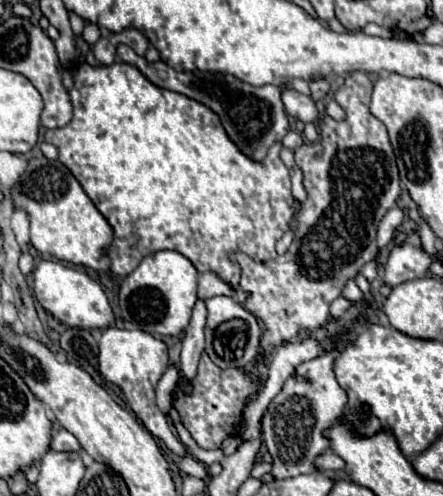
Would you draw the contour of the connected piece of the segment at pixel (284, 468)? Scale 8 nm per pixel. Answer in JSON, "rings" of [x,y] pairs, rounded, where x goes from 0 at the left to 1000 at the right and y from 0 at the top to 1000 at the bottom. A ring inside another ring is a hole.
{"rings":[[[777,661],[777,669],[758,673],[758,702],[731,710],[727,718],[713,718],[695,730],[682,730],[668,738],[668,754],[682,754],[695,762],[695,770],[673,770],[664,758],[650,762],[637,790],[609,810],[605,827],[591,839],[591,887],[605,899],[605,911],[614,915],[614,960],[628,968],[700,956],[709,952],[709,923],[745,903],[745,891],[727,879],[731,863],[745,863],[758,855],[763,839],[772,835],[772,823],[786,806],[781,790],[767,782],[754,758],[754,726],[763,714],[804,685],[808,669],[799,661]]]}

